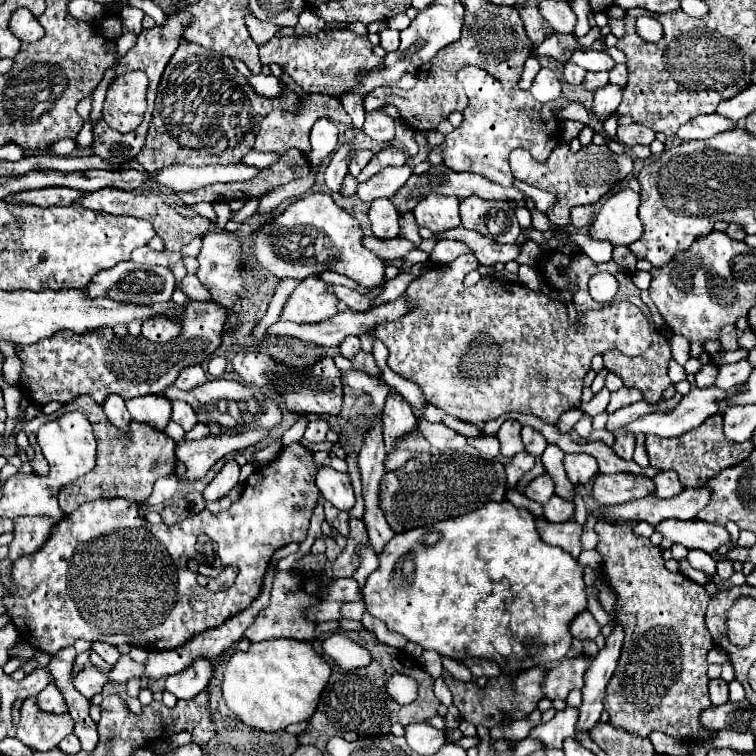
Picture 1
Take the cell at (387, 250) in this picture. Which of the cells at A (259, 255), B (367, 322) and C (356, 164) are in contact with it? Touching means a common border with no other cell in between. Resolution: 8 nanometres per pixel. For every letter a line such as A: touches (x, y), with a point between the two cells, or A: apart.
A: touches (370, 250)
B: apart
C: apart

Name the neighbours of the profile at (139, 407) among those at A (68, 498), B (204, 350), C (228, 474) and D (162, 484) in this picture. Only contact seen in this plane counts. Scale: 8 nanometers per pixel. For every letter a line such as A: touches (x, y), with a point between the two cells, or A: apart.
A: touches (147, 424)
B: touches (143, 396)
C: apart
D: apart

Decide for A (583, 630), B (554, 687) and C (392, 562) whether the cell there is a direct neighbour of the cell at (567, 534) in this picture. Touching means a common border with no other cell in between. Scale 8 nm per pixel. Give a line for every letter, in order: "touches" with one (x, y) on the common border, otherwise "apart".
A: apart
B: apart
C: touches (551, 544)

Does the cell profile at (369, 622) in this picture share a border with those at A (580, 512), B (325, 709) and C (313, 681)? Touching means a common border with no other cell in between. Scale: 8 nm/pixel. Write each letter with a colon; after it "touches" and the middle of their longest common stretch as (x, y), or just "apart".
A: apart
B: touches (388, 644)
C: apart

